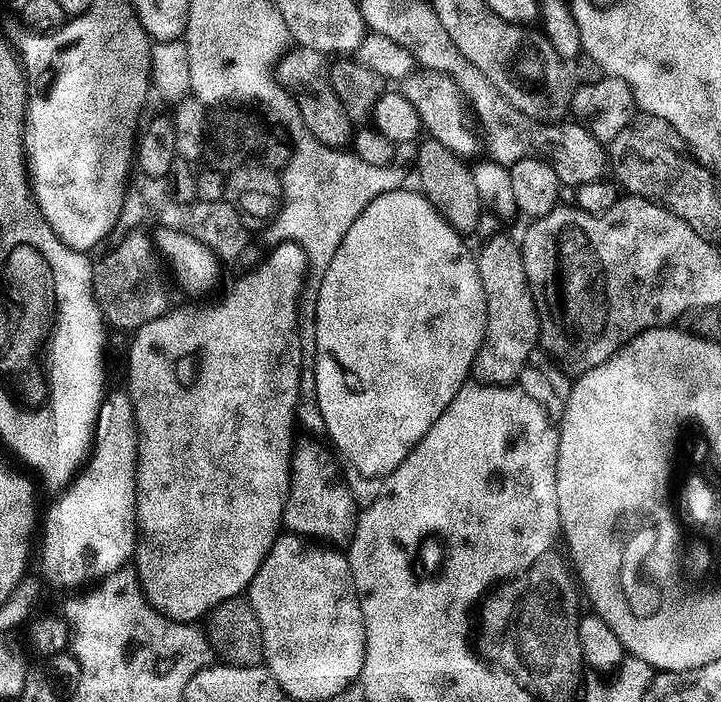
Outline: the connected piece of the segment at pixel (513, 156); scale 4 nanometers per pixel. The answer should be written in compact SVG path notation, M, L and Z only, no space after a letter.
M488 92L488 100L492 100L492 116L484 112L479 120L483 133L488 134L488 144L492 147L492 156L500 164L511 166L522 158L538 156L549 161L558 162L561 185L579 186L586 182L605 179L610 168L610 152L607 147L583 123L543 124L532 116L527 116L520 108L515 108L511 99L500 102L500 93Z

